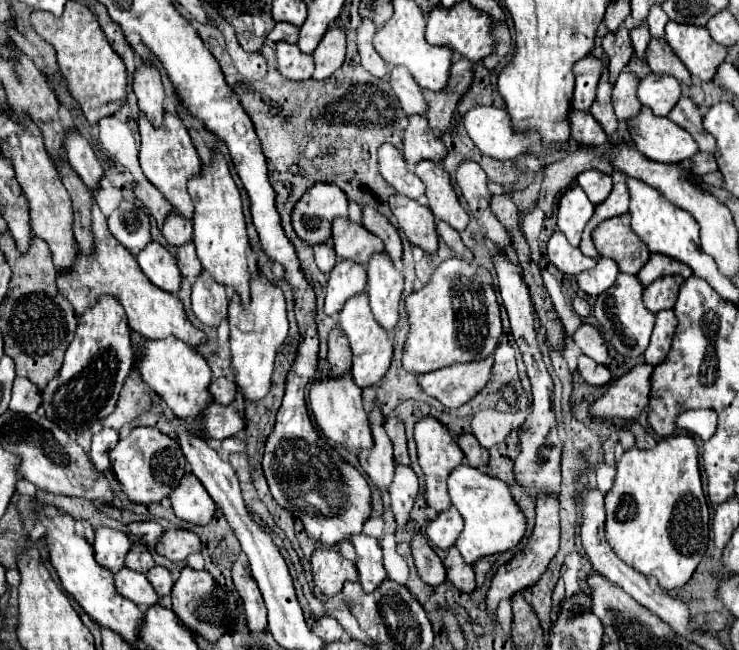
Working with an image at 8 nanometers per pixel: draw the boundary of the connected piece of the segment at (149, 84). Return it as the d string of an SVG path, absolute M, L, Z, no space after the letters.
M144 64L142 70L134 76L134 94L138 98L140 112L148 118L156 128L164 122L164 88L160 82L160 74L154 66Z

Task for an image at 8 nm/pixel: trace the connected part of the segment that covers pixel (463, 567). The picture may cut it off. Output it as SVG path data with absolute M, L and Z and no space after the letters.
M452 546L444 558L444 568L446 568L446 576L448 580L462 592L472 592L476 588L474 582L474 570L470 564L466 564L460 556L460 552Z

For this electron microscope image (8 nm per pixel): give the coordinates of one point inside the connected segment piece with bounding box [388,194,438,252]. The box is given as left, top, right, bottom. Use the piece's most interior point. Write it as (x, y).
(416, 221)

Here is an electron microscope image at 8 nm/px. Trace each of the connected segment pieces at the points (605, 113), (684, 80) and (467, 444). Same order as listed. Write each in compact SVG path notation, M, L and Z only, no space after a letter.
M604 68L602 80L598 84L598 94L596 94L596 100L594 100L592 108L590 108L590 114L598 120L598 124L602 126L602 130L608 136L618 130L618 120L614 116L614 108L612 108L610 94L612 94L612 84L608 82L608 70Z
M652 38L648 52L646 52L646 62L654 74L674 76L682 84L682 88L688 88L692 82L690 72L686 70L686 66L682 66L680 58L668 48L668 44L664 40Z
M472 434L458 436L458 446L462 448L466 462L474 468L484 468L488 464L488 450L478 444L478 440Z

